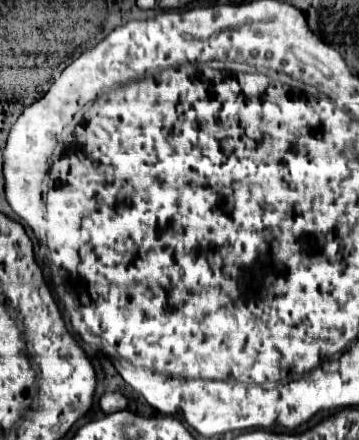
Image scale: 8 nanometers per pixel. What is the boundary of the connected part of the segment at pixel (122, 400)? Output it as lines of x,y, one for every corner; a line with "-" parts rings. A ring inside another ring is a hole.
111,392
111,394
105,394
101,400
101,410
105,414
111,414
111,412
117,412
117,410
125,410
127,408
127,398
121,394
121,392

